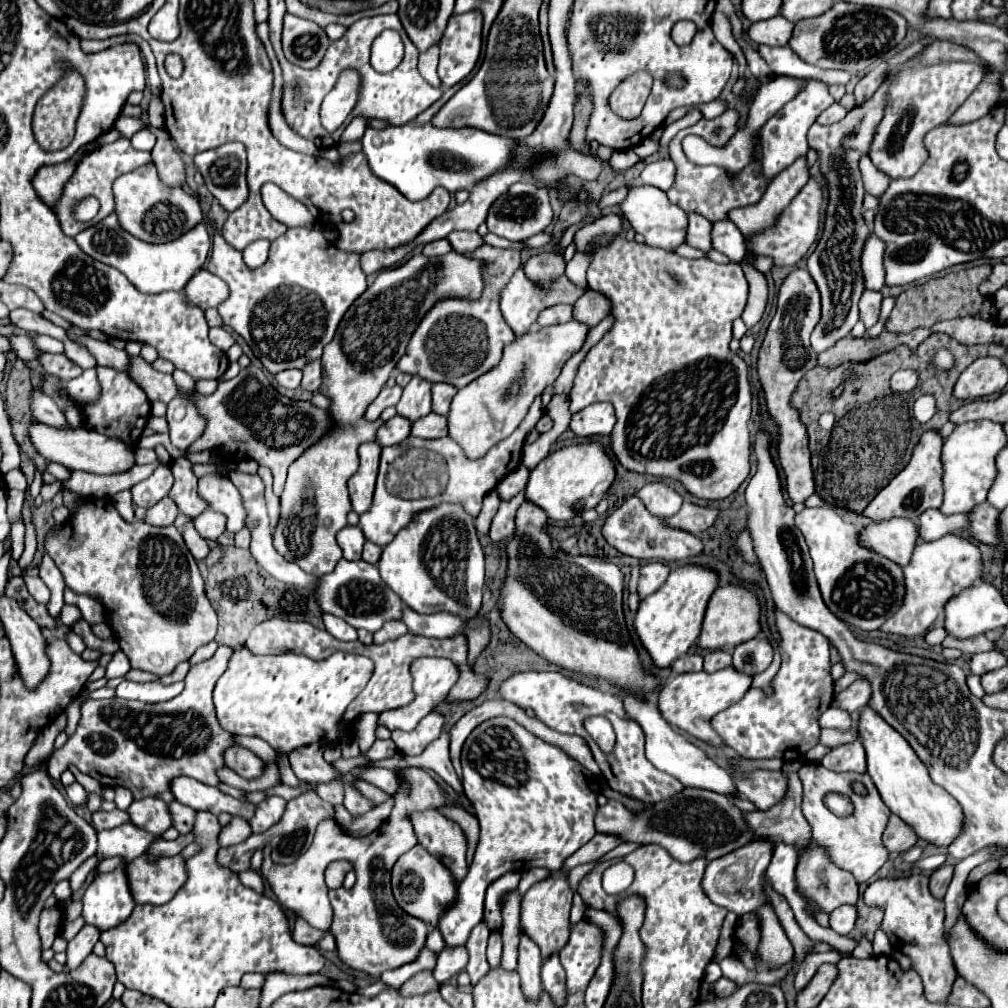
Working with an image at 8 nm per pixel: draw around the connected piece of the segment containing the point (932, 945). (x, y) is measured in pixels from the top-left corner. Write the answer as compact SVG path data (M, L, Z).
M913 874L907 878L875 880L865 888L863 900L869 908L881 908L885 912L881 928L885 930L891 946L911 958L913 970L923 980L927 1000L945 1004L951 984L957 978L957 970L945 942L945 904L943 900L933 898L929 890L929 878L925 874Z

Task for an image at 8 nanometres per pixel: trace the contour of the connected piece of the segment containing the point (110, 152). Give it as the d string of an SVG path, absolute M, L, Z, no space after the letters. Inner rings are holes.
M123 134L115 142L105 144L105 146L99 146L97 150L93 150L91 154L87 154L77 164L77 170L73 172L73 178L69 178L69 184L65 184L65 190L63 190L61 198L53 206L63 232L67 236L77 236L79 232L83 232L83 224L81 222L73 222L73 218L71 218L71 204L77 198L83 198L83 196L97 196L99 198L101 208L99 208L99 214L97 214L97 222L101 222L103 218L107 218L109 214L113 214L113 194L111 194L113 180L119 178L121 174L127 174L127 172L131 172L135 168L141 168L145 164L149 164L149 160L135 158L135 148L131 148L131 144L127 144L127 138Z

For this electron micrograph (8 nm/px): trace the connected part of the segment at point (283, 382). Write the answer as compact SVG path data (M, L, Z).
M285 370L285 372L277 374L275 380L277 380L279 386L283 386L283 388L299 388L301 370Z

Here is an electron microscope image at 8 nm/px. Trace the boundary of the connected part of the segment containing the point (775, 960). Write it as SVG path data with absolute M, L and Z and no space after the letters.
M759 906L753 914L759 918L761 942L759 942L757 954L759 954L761 962L769 970L783 966L785 962L789 962L793 958L793 946L785 934L785 930L781 930L777 916L773 914L773 910L769 910L769 906Z

